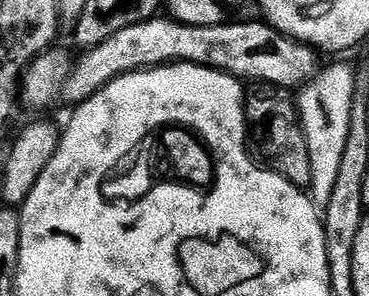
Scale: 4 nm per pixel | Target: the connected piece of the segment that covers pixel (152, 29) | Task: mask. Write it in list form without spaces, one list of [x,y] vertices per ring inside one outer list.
[[[154,16],[145,22],[123,28],[111,39],[84,49],[75,66],[71,58],[60,48],[52,48],[36,58],[21,75],[21,102],[31,110],[43,110],[59,97],[70,104],[89,100],[114,78],[132,74],[134,70],[149,70],[152,66],[165,66],[169,62],[192,62],[198,66],[210,66],[223,74],[246,80],[251,84],[302,88],[319,73],[320,55],[315,47],[306,46],[295,38],[276,30],[266,21],[234,22],[228,20],[213,24],[213,28],[193,28],[193,24],[181,24],[166,16]]]

